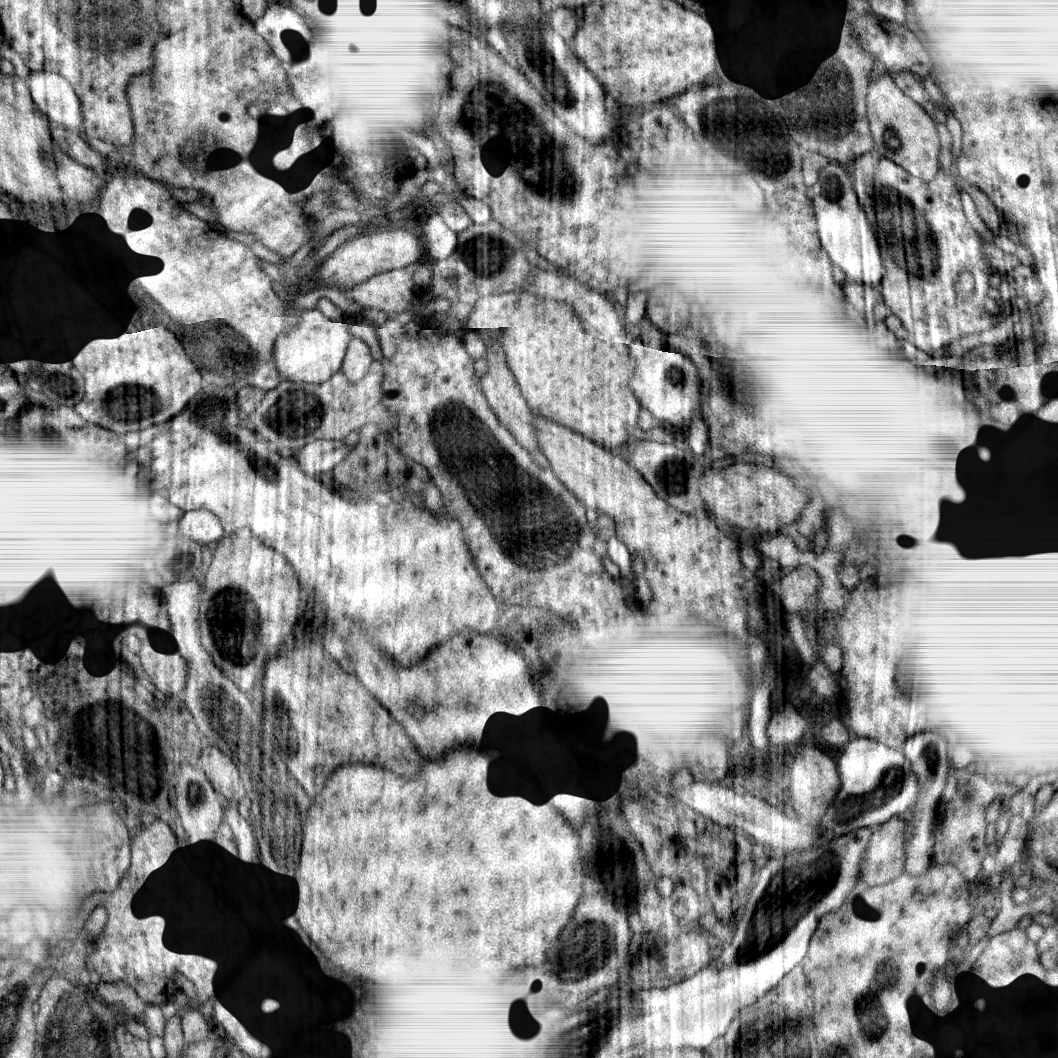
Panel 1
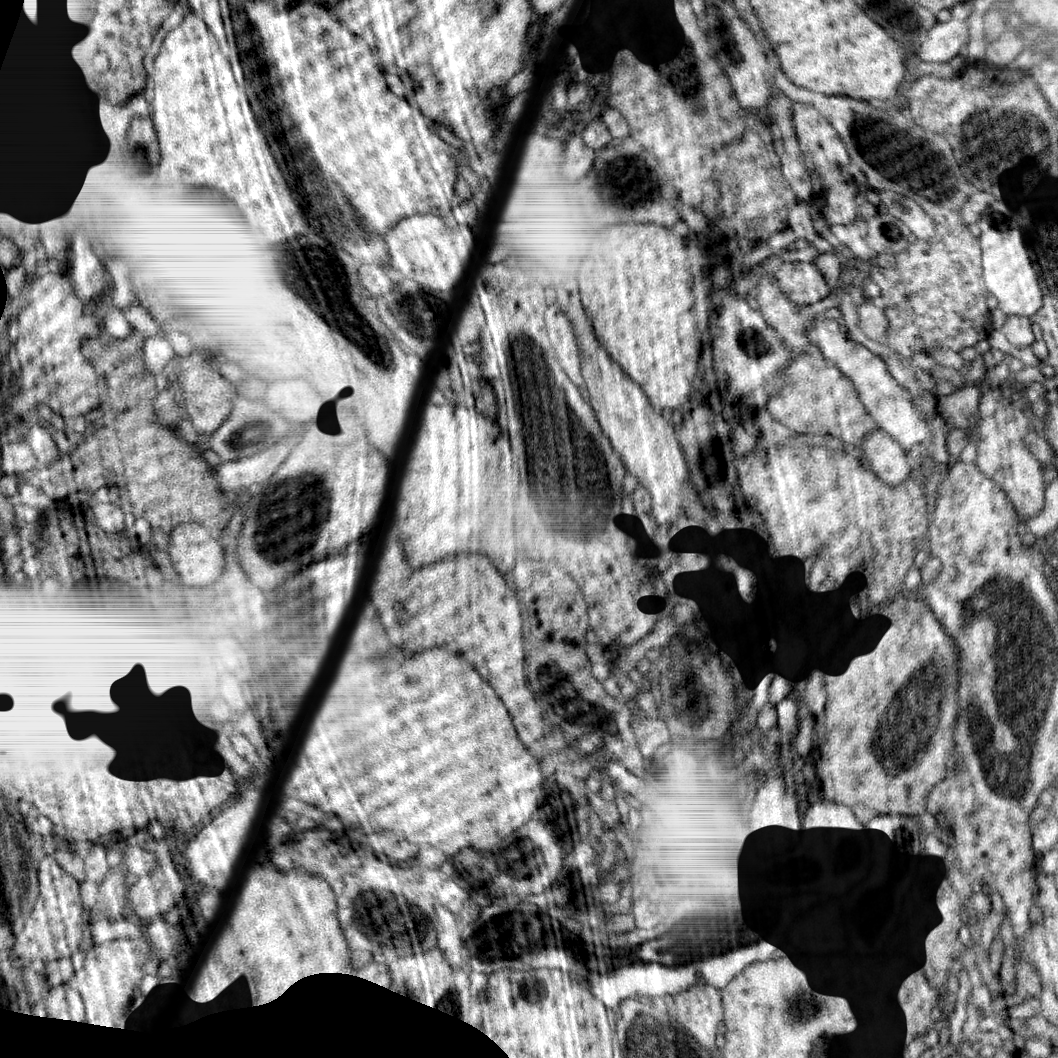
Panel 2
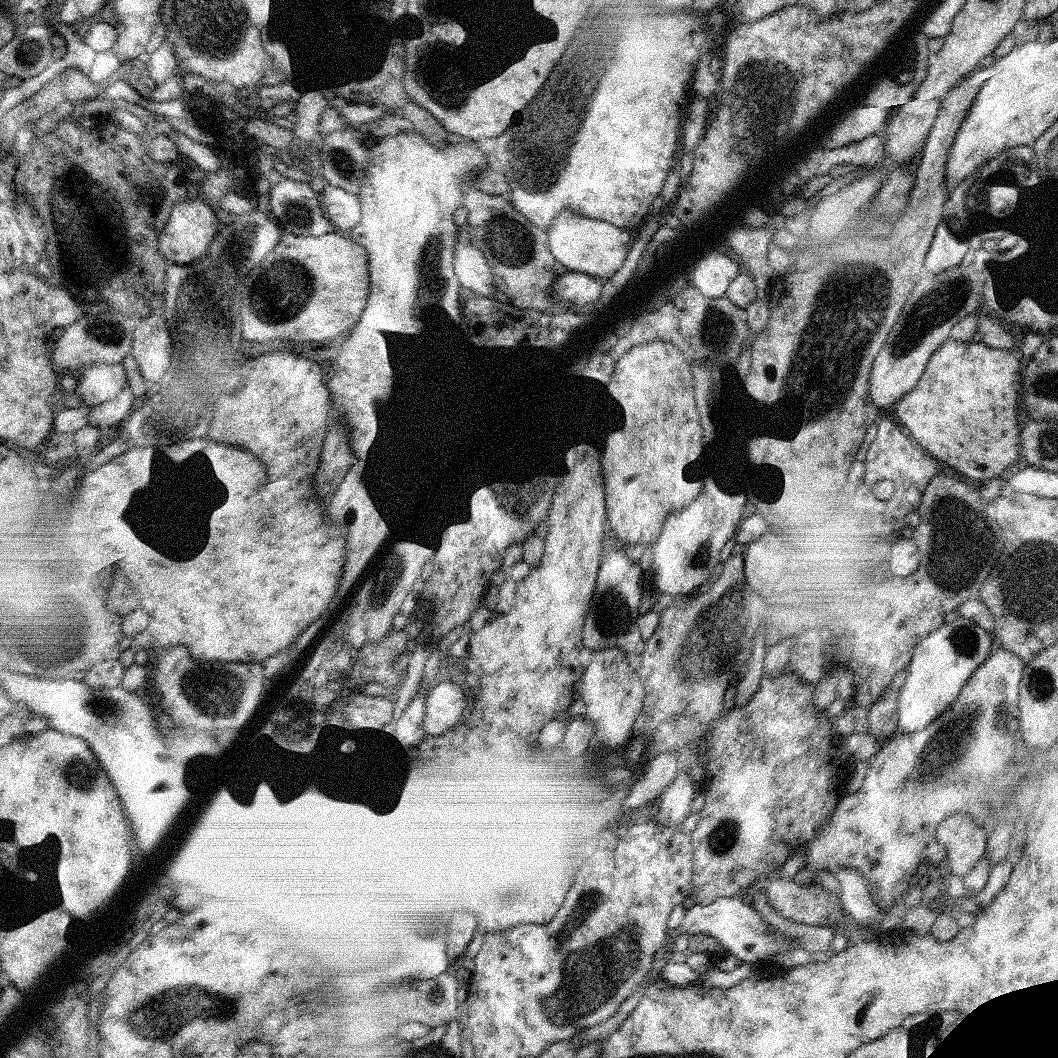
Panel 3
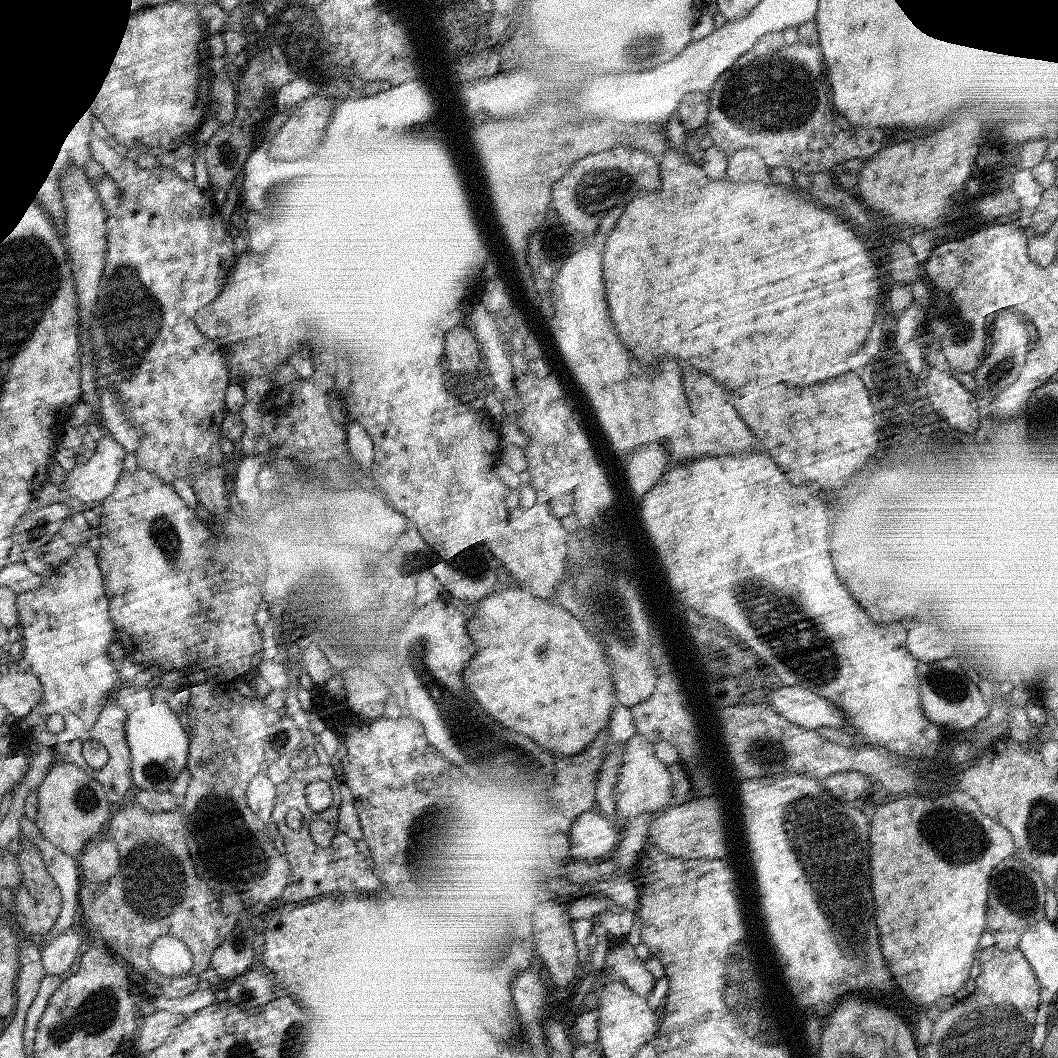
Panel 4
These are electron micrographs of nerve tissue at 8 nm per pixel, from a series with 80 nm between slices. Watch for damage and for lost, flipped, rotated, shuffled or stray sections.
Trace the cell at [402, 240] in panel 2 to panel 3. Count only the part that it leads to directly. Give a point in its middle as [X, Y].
[593, 249]

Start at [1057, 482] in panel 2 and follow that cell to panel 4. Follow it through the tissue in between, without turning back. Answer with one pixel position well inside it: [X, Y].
[91, 482]

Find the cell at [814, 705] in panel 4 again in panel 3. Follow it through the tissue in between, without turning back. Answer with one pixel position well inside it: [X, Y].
[472, 271]

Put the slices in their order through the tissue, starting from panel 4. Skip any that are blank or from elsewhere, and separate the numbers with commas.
4, 3, 1, 2

